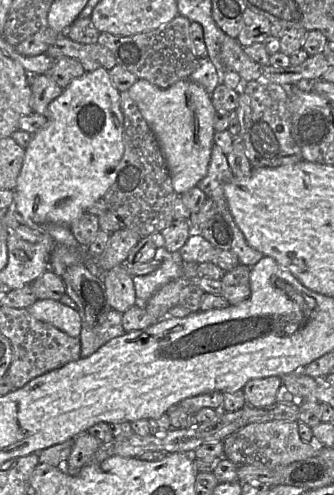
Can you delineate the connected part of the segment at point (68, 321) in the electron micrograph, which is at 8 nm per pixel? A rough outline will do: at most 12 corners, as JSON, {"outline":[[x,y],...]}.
{"outline":[[40,299],[27,308],[36,319],[79,337],[77,311],[58,300]]}

